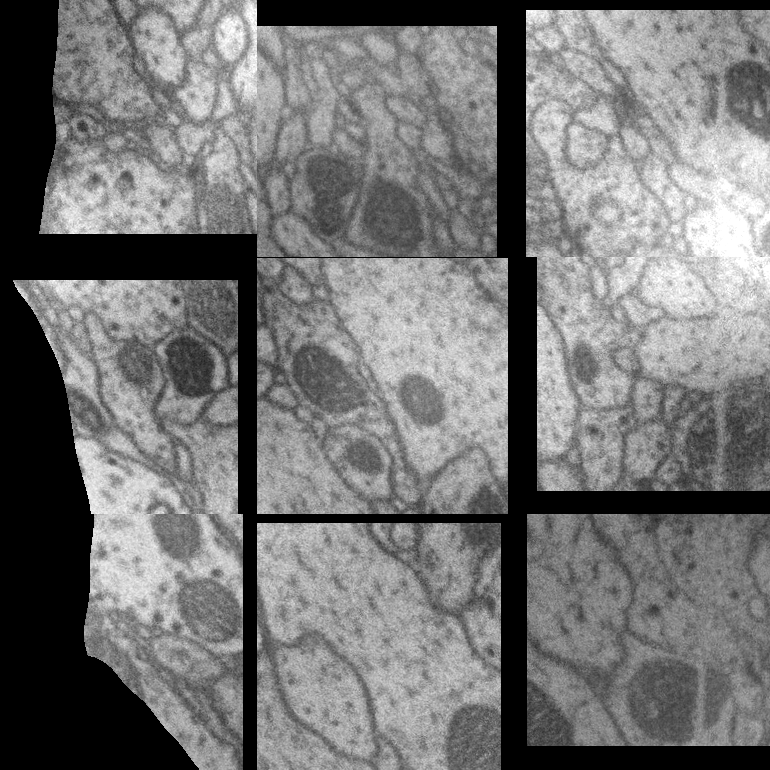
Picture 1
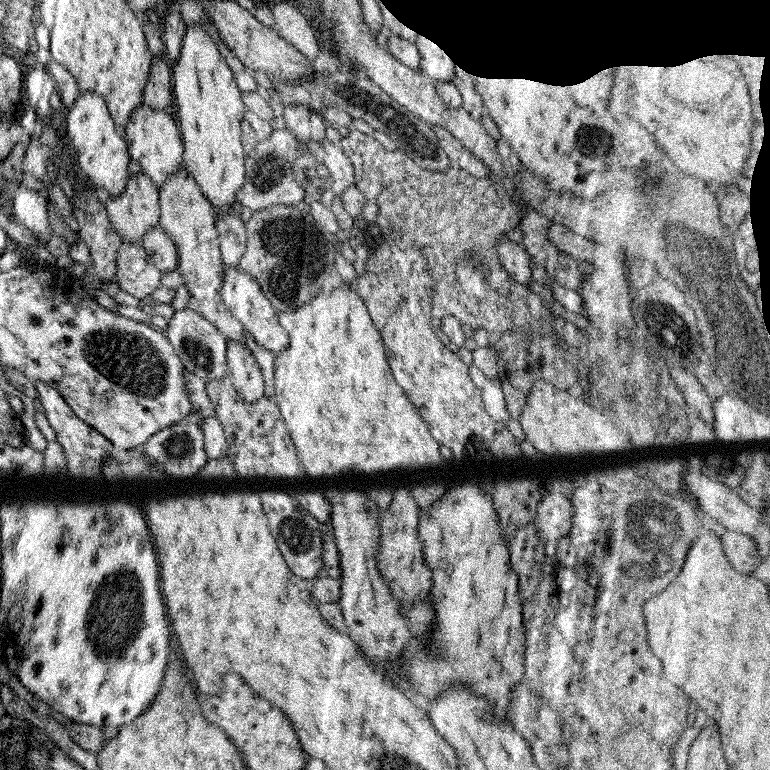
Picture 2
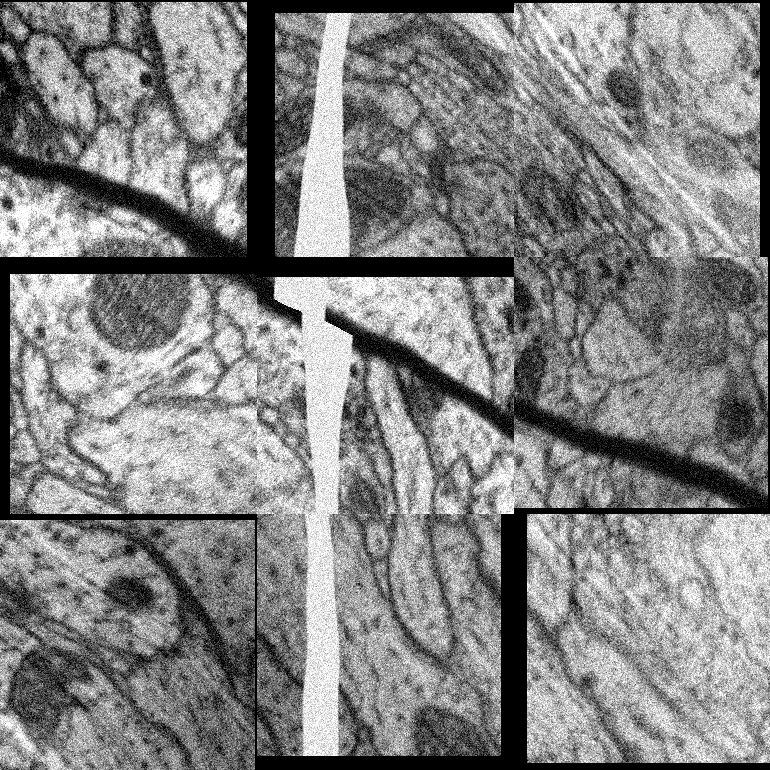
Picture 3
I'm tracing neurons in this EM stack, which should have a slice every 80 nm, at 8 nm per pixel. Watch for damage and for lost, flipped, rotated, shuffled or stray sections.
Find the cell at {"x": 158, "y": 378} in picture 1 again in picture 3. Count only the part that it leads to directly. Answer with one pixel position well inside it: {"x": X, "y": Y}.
{"x": 50, "y": 421}

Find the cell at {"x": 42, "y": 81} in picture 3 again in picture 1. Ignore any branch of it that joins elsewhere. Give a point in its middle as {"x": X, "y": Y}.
{"x": 156, "y": 42}

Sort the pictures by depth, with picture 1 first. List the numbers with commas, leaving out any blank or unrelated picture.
1, 2, 3

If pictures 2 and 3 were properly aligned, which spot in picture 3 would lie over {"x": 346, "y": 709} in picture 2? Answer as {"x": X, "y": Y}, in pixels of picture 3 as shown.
{"x": 388, "y": 678}

